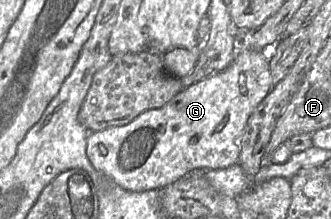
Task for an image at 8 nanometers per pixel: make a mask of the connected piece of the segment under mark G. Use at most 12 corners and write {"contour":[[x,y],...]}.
{"contour":[[268,53],[127,125],[89,133],[97,171],[133,192],[239,163],[271,89]]}

